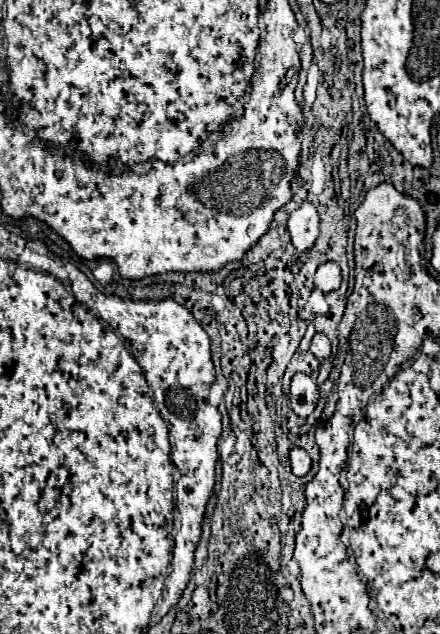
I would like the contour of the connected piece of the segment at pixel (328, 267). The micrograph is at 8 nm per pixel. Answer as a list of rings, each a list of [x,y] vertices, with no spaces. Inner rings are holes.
[[[326,262],[316,270],[314,284],[326,294],[332,290],[338,290],[340,282],[342,282],[342,274],[340,274],[340,266],[336,262]]]

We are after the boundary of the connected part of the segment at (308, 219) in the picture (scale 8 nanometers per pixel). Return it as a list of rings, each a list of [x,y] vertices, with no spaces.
[[[304,202],[298,210],[294,210],[290,214],[288,232],[292,238],[292,246],[298,252],[306,252],[314,246],[318,232],[320,232],[320,216],[318,216],[314,204]]]

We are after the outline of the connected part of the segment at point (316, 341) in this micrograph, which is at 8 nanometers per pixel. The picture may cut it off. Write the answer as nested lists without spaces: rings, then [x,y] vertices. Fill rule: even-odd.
[[[322,332],[314,334],[312,344],[310,344],[310,352],[312,352],[318,360],[328,358],[328,356],[330,356],[330,340],[328,340],[328,336],[322,334]]]

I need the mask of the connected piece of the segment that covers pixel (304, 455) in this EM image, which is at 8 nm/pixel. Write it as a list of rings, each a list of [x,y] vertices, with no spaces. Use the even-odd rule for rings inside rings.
[[[294,446],[290,450],[290,466],[292,466],[292,472],[296,476],[304,476],[310,470],[310,464],[312,464],[310,462],[310,456],[308,456],[308,452],[304,448]]]

